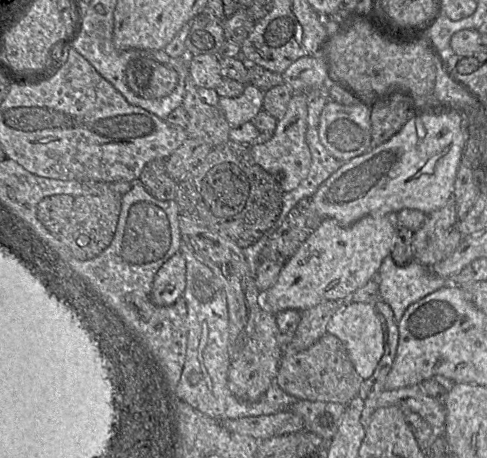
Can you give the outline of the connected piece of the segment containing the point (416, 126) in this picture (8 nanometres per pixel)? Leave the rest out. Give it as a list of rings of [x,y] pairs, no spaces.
[[[448,112],[442,114],[423,114],[419,116],[412,115],[402,127],[402,129],[392,138],[390,138],[387,142],[343,163],[342,166],[335,173],[333,173],[325,182],[323,182],[319,186],[315,194],[312,196],[315,208],[322,218],[334,219],[343,226],[351,225],[354,222],[368,215],[386,216],[390,213],[398,213],[402,209],[414,209],[422,211],[425,214],[430,214],[442,208],[452,197],[454,192],[454,184],[456,180],[457,170],[460,165],[463,156],[463,151],[468,138],[469,134],[466,132],[465,129],[464,118],[462,115],[456,112]]]

